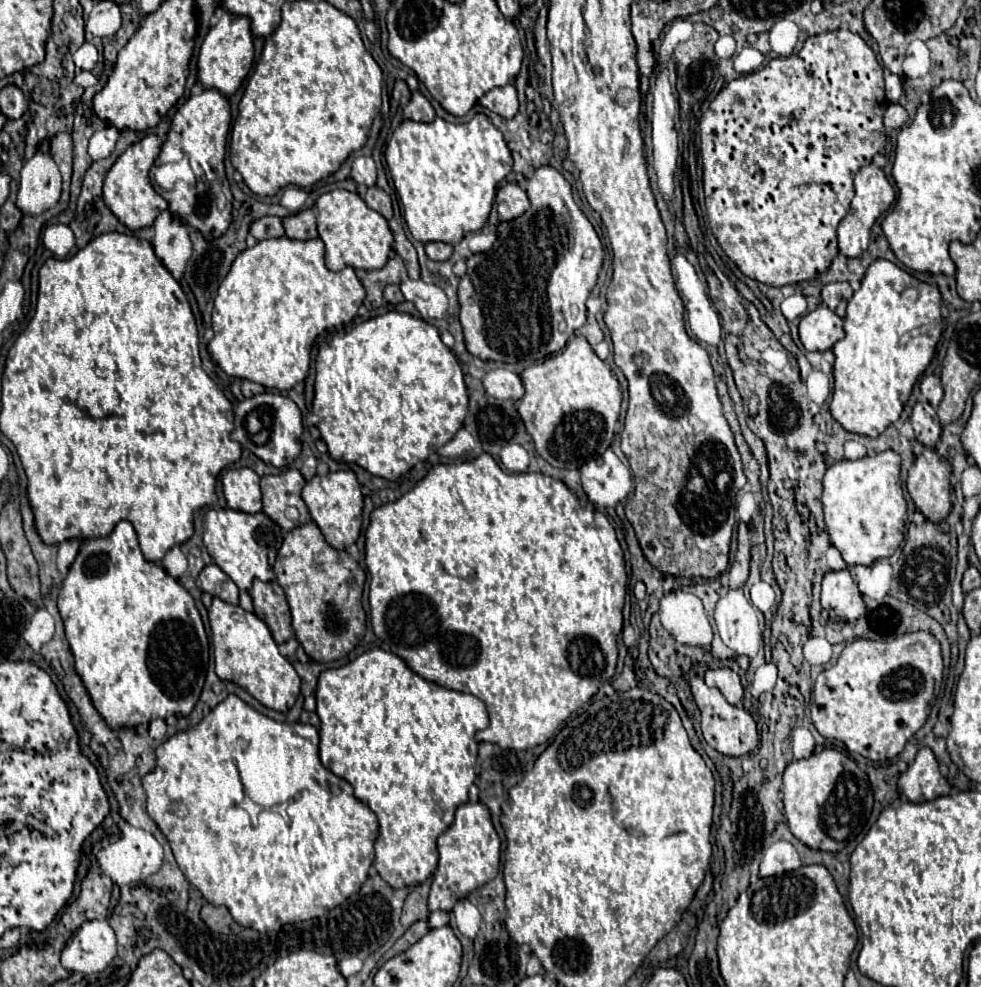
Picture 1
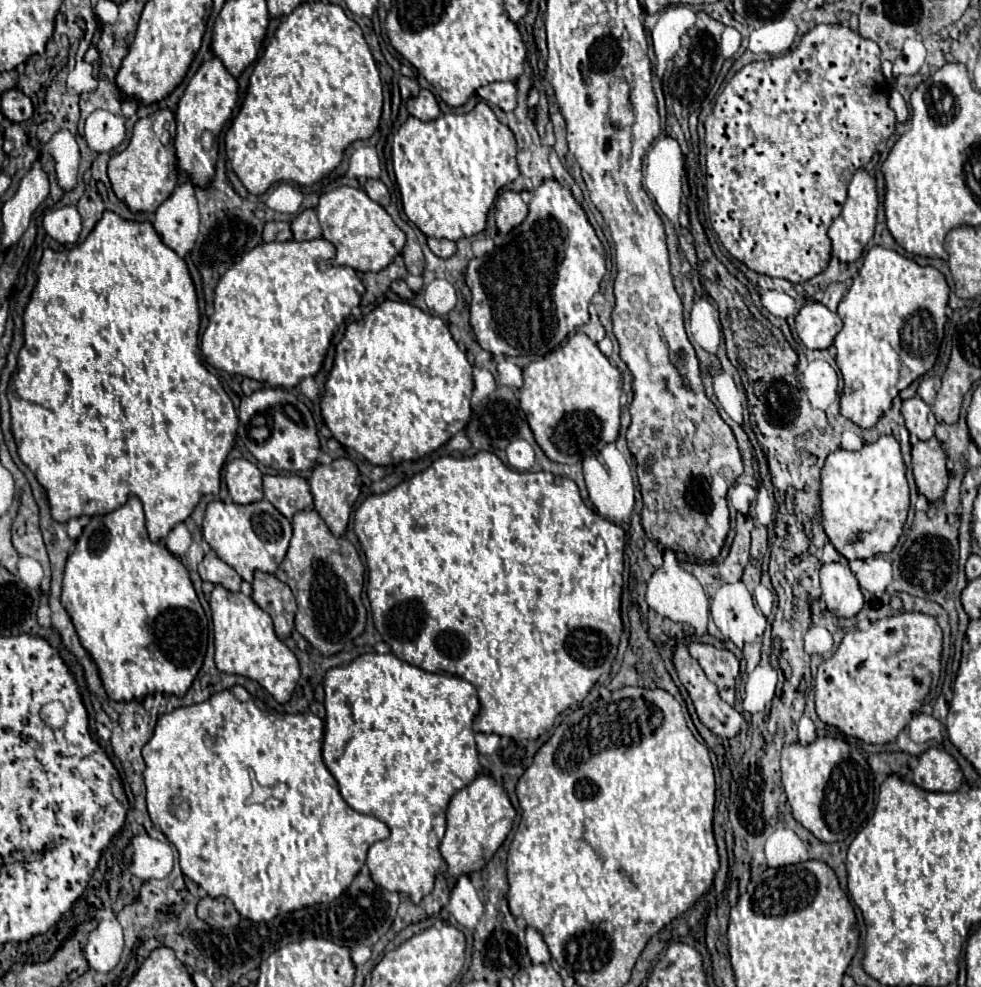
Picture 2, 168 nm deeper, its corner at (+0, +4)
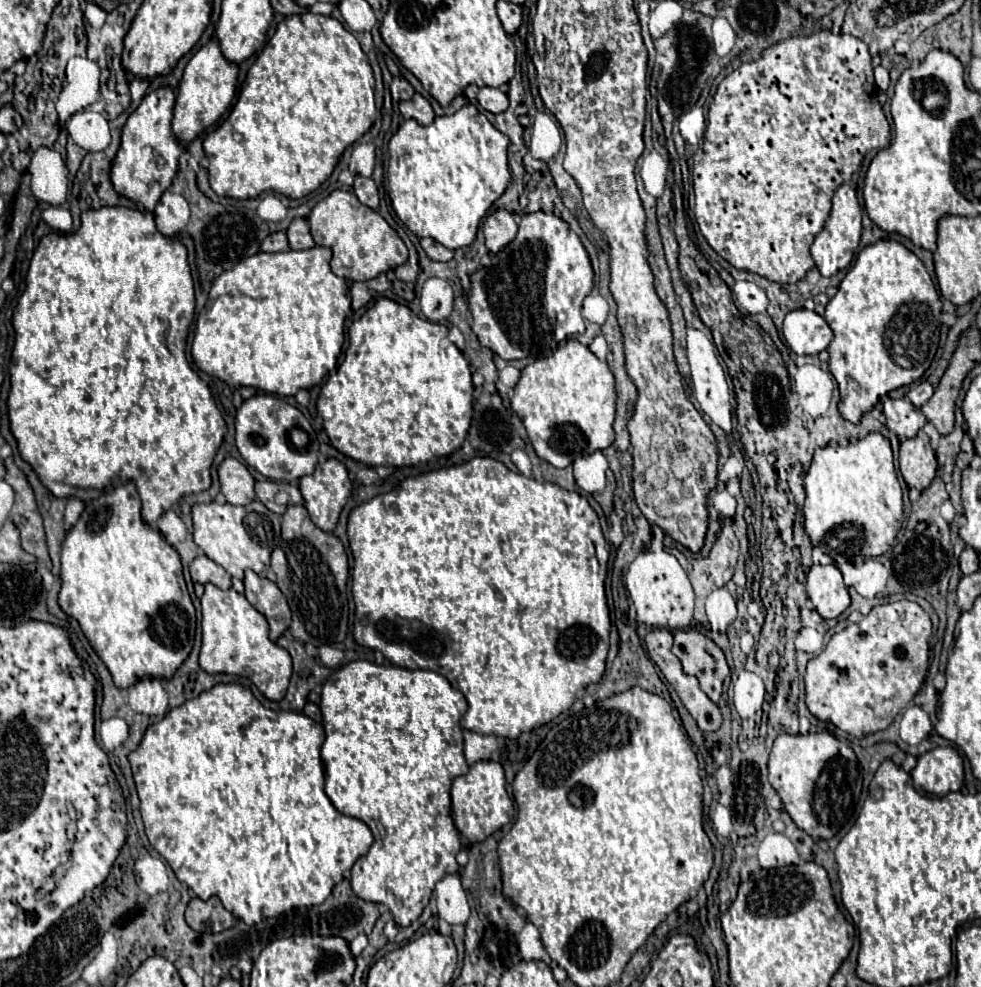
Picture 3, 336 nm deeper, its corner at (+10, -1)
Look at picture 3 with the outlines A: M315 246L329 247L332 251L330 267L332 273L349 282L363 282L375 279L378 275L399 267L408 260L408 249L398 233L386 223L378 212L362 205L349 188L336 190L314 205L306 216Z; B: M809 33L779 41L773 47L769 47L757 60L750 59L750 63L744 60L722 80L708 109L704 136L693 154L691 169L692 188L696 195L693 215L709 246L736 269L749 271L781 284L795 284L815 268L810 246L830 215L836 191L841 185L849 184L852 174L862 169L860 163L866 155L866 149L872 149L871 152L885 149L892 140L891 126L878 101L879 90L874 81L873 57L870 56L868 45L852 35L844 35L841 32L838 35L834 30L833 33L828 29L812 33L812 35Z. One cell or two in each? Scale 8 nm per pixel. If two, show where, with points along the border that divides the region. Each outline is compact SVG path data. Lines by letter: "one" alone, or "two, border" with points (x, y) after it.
A: one
B: one

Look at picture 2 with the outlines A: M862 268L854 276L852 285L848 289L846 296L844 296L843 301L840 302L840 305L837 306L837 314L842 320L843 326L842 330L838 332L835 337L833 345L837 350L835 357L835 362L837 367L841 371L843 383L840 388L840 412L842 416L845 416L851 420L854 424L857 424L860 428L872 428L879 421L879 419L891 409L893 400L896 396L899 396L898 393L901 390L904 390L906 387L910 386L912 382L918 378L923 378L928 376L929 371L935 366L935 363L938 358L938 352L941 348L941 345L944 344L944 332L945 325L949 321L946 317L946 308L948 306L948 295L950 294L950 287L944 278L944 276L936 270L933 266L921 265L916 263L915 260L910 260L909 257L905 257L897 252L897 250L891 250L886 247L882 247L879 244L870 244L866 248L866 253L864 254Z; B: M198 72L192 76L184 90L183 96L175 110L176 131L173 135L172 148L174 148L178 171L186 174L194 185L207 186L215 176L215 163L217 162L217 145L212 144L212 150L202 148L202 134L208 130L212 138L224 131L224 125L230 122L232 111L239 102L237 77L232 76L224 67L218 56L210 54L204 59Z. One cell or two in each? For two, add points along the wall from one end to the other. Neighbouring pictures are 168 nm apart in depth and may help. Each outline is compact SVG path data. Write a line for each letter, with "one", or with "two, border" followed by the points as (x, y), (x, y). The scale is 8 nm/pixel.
A: one
B: one

